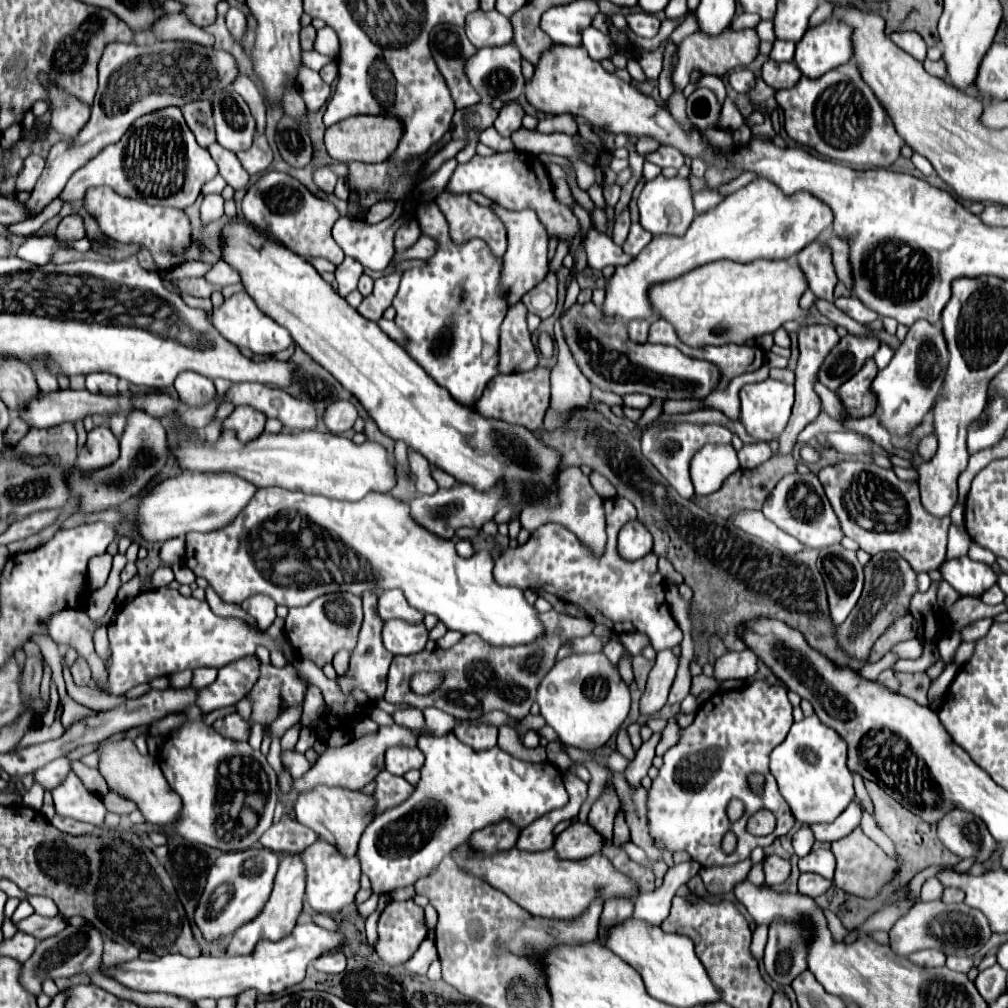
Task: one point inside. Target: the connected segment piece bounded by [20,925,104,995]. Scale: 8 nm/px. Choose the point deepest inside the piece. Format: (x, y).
(73, 951)

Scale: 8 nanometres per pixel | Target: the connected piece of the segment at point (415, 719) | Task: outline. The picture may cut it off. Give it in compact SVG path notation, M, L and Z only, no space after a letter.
M414 707L394 711L394 713L392 713L392 719L394 719L394 723L398 723L398 725L408 725L408 727L422 727L422 723L424 723L422 711L420 711L420 709L414 709Z

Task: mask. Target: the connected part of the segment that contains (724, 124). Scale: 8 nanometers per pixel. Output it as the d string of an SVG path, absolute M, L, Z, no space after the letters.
M728 98L722 105L718 128L721 130L735 130L744 124L744 119L737 106Z

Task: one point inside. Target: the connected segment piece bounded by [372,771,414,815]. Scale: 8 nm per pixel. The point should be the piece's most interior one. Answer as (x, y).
(391, 790)

